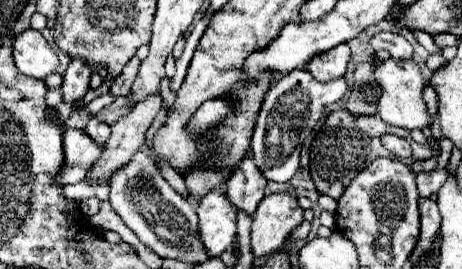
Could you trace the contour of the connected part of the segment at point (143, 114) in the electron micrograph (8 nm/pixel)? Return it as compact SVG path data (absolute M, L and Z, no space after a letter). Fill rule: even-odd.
M150 96L144 102L138 102L130 114L126 114L122 120L112 124L112 136L104 146L104 152L100 154L100 160L96 160L96 164L92 166L92 172L88 172L86 180L90 184L108 184L108 180L112 178L112 172L116 172L116 168L124 168L124 164L128 164L128 160L132 160L132 156L144 148L144 140L146 140L146 130L150 128L156 112L160 110L162 98L160 96Z

